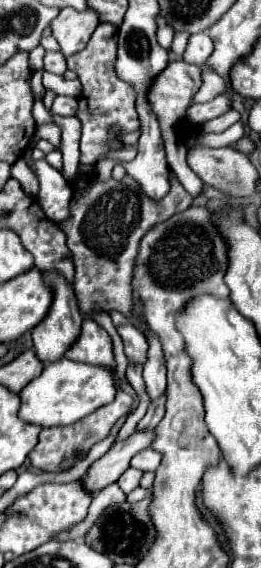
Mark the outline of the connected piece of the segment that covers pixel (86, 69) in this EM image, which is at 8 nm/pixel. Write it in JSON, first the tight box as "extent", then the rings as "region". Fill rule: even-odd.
{"extent":[68,24,140,164],"region":[[[100,24],[92,34],[88,48],[68,58],[68,68],[78,74],[82,82],[82,94],[78,96],[76,118],[82,122],[82,140],[80,140],[80,164],[100,162],[108,152],[108,142],[118,140],[118,136],[110,130],[110,126],[118,126],[122,132],[132,133],[140,128],[140,120],[136,112],[136,92],[130,84],[120,80],[114,70],[116,62],[116,28],[112,24]],[[100,124],[100,126],[98,126]]]}

